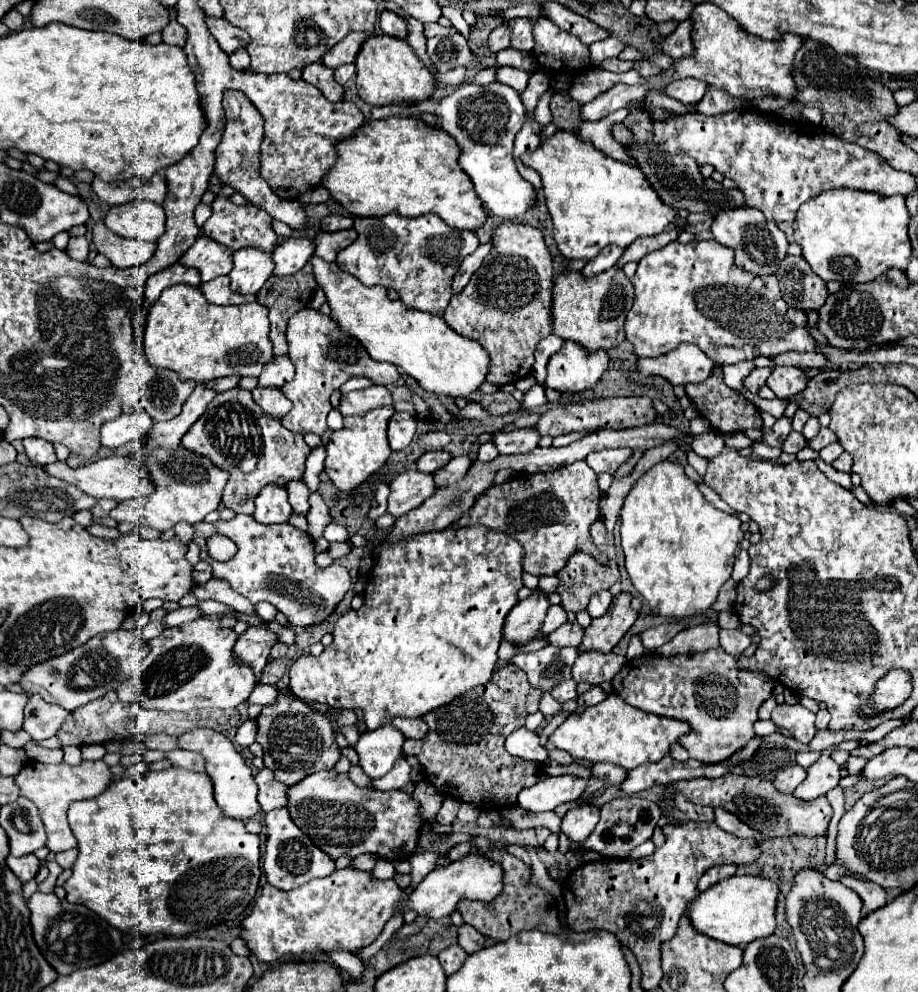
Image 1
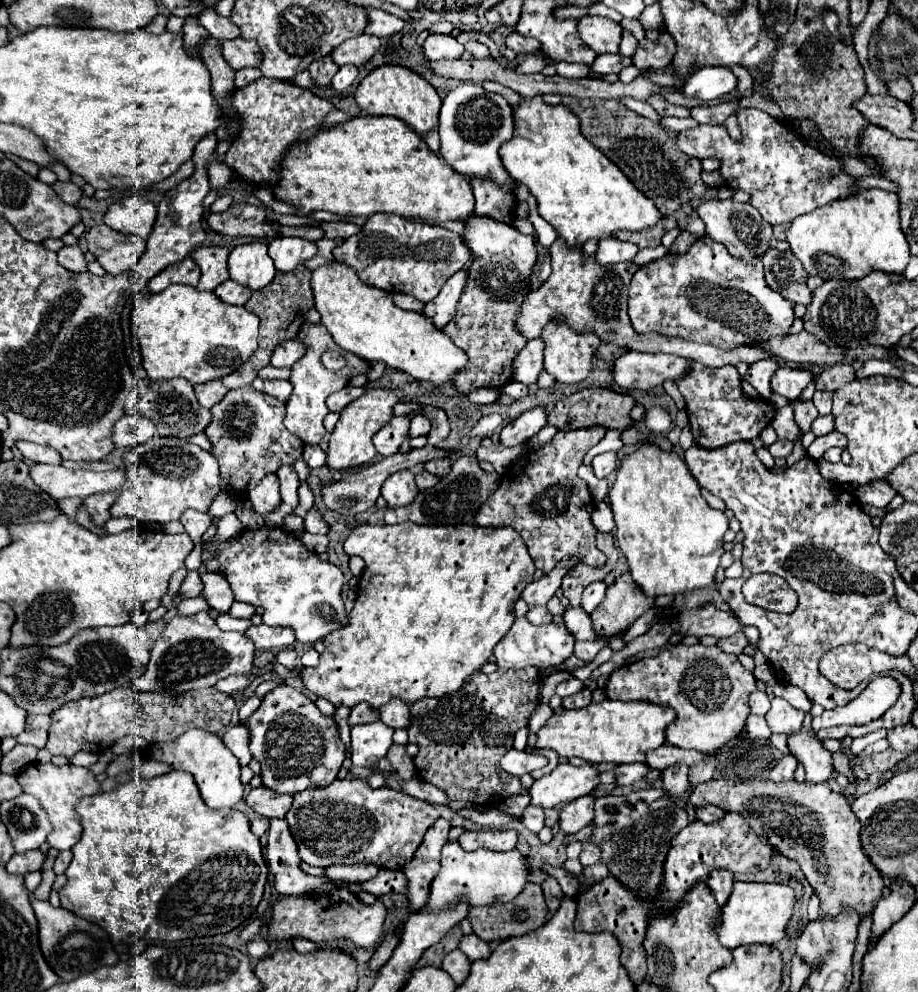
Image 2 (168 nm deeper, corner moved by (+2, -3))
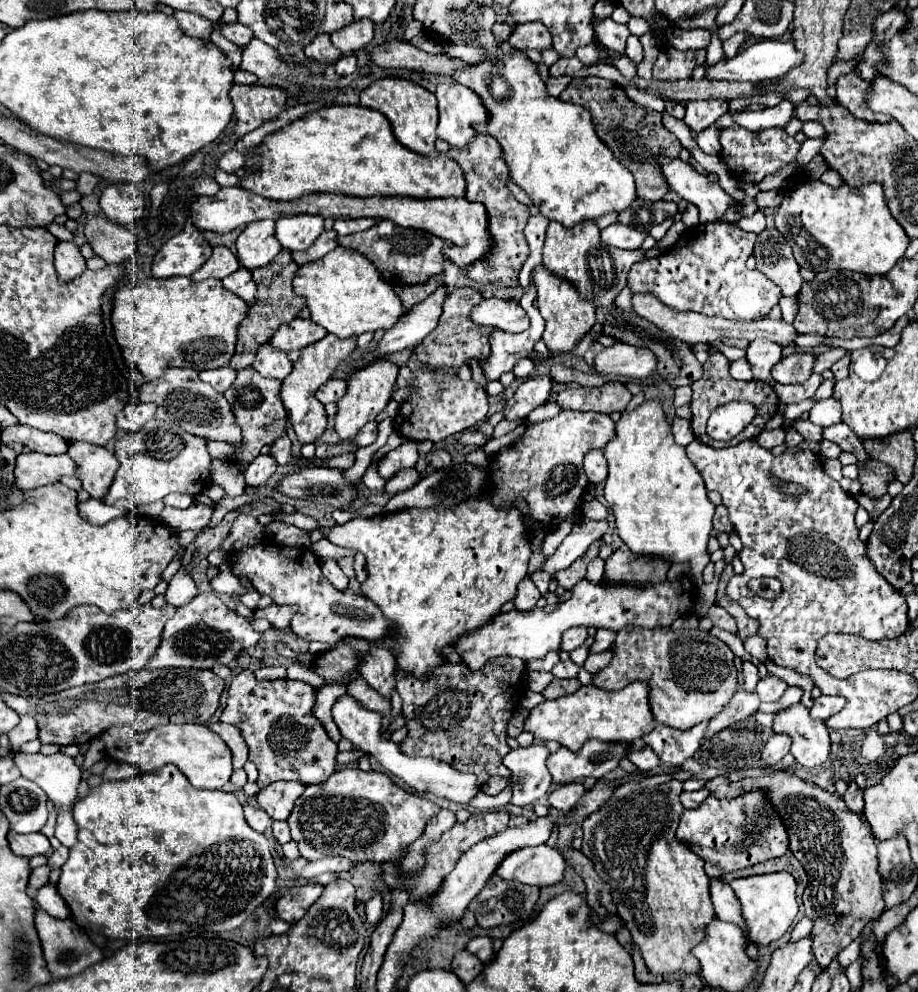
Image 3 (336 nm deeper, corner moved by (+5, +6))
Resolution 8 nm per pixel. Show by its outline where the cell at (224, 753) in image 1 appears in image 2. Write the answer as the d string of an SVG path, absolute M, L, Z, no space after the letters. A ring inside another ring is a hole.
M189 730L171 742L153 742L151 748L147 746L147 750L143 752L143 758L159 760L169 764L171 768L193 774L201 798L209 808L233 808L243 798L243 784L239 780L241 774L239 760L227 750L227 746L221 742L217 734L203 730Z

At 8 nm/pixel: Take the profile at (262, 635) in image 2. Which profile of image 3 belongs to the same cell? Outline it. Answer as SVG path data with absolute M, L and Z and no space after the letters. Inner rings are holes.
M270 605L270 607L266 607L266 609L256 609L254 611L254 615L256 617L264 617L264 619L268 619L270 621L270 625L272 625L272 629L286 629L288 625L290 625L290 619L292 619L292 615L294 615L294 607L278 607L278 605Z

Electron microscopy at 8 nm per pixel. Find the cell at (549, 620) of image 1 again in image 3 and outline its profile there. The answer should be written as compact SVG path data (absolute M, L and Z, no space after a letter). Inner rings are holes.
M522 579L522 583L518 583L518 593L514 597L514 605L520 611L530 611L536 607L540 599L540 591L536 589L536 585L532 583L532 579Z

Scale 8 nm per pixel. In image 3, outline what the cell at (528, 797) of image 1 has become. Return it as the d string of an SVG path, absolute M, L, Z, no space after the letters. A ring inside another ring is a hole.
M590 739L582 751L574 753L566 747L560 747L548 757L548 771L558 785L584 781L586 777L602 779L608 771L616 769L624 757L628 743L600 743Z

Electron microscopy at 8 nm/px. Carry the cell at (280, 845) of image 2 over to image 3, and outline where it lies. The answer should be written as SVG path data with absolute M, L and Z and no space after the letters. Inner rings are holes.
M274 821L272 823L272 833L274 833L274 839L278 845L284 845L290 841L290 829L288 829L288 823L286 821Z

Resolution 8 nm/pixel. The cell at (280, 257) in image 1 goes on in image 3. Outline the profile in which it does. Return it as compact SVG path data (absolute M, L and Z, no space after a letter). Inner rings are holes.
M296 215L276 221L276 239L282 249L298 251L310 247L324 231L324 219L314 215Z

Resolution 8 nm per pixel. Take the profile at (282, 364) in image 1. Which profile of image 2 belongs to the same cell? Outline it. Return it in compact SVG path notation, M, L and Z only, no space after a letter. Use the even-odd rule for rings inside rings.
M293 338L293 340L287 340L285 344L279 344L275 350L273 350L273 356L271 356L271 364L281 368L281 366L293 366L299 358L303 358L305 354L305 346Z

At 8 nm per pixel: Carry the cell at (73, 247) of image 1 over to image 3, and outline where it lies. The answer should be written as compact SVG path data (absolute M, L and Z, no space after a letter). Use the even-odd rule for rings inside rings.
M60 241L54 251L54 267L62 281L78 277L86 269L86 259L80 255L80 247L72 241Z

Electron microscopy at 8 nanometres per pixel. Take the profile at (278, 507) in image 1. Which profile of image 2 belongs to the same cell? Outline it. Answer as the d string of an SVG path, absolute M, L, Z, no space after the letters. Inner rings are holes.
M265 476L265 480L261 480L261 484L257 484L251 492L249 492L249 500L253 504L253 510L261 516L269 514L271 510L275 510L281 502L279 496L279 484L277 484L277 476Z

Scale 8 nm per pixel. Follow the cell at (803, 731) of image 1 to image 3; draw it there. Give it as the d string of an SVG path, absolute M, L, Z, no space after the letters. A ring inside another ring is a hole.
M768 675L766 679L760 679L760 683L756 687L756 693L758 693L760 701L772 701L774 703L774 701L778 701L784 695L786 687L788 685L782 679Z

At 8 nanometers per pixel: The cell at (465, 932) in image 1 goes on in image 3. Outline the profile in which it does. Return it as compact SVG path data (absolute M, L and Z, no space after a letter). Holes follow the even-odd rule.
M474 937L468 941L466 949L470 953L474 953L478 959L482 959L484 963L488 963L488 959L492 957L492 939L490 937Z

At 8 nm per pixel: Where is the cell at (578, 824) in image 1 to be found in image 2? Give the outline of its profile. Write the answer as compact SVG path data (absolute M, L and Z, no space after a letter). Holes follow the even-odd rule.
M581 796L581 800L571 800L561 808L559 826L567 834L577 834L593 820L593 796Z

